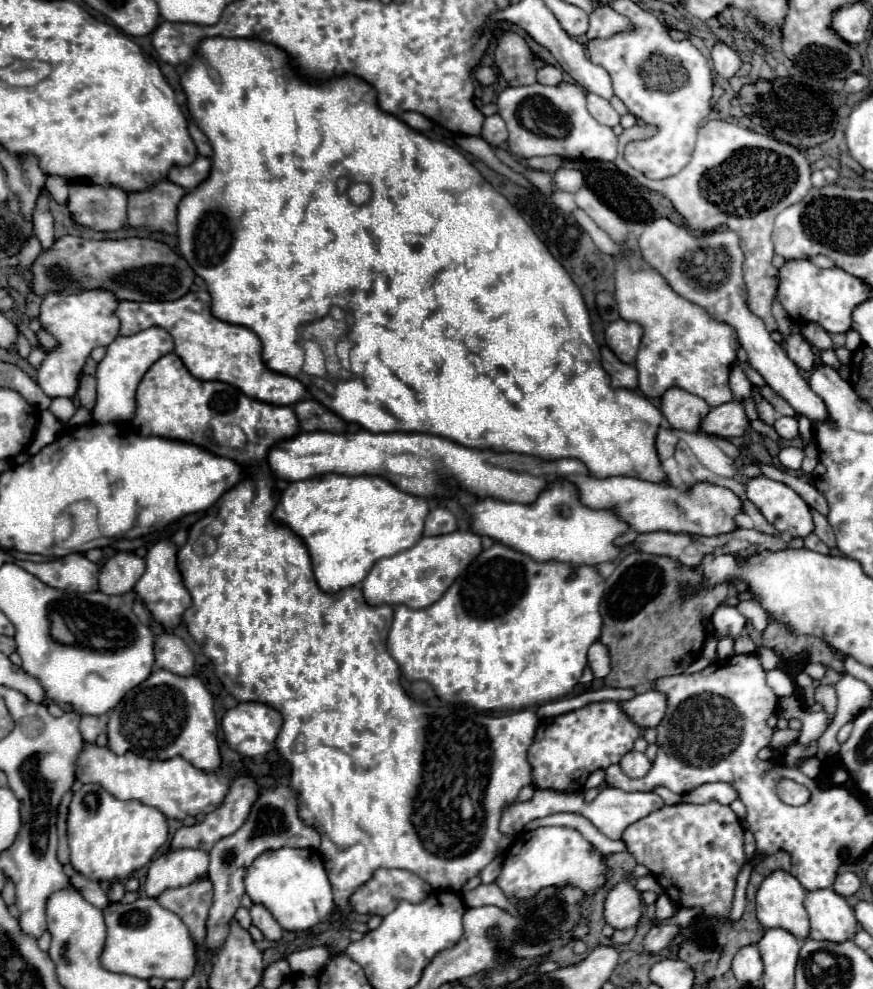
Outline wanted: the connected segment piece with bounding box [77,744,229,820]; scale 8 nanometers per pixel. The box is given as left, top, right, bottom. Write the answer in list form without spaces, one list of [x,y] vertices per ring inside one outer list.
[[[85,744],[85,748],[81,750],[77,758],[77,780],[81,780],[83,784],[99,784],[119,800],[143,800],[143,804],[157,808],[161,814],[173,820],[209,814],[211,810],[221,806],[229,790],[229,784],[217,774],[207,774],[179,756],[171,760],[147,760],[135,756],[133,752],[117,756],[109,748],[99,748],[97,744]]]

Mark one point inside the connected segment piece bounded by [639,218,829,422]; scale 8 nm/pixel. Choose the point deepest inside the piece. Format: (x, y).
(707, 270)

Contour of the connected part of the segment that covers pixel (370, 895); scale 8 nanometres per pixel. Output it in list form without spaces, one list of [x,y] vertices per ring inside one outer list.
[[[379,868],[373,872],[369,882],[351,894],[349,906],[357,914],[387,916],[401,900],[423,902],[431,890],[433,888],[427,882],[409,870]]]

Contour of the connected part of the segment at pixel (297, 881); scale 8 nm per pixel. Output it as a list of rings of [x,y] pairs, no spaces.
[[[279,848],[265,850],[255,862],[247,868],[245,890],[253,902],[267,906],[273,918],[283,930],[301,932],[309,930],[319,922],[325,922],[335,912],[333,888],[327,878],[323,858],[317,850],[299,850],[299,848]]]

